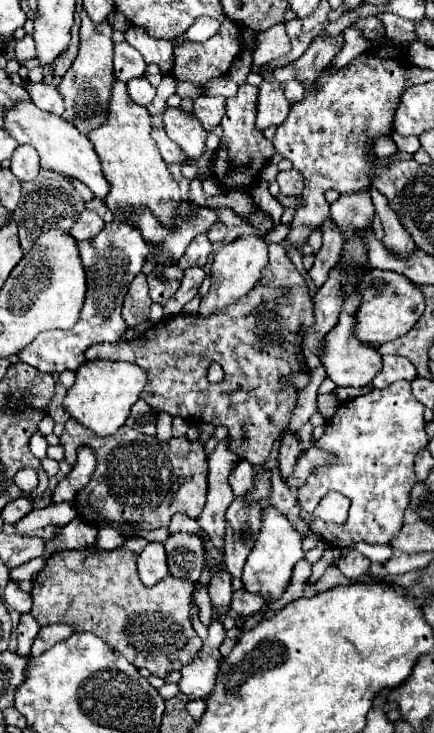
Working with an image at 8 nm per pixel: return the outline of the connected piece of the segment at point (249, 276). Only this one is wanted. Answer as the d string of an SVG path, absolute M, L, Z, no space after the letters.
M242 235L236 241L222 245L218 249L218 253L214 255L214 263L212 263L212 271L210 271L212 285L210 285L210 291L202 299L198 313L210 315L218 309L232 305L240 297L244 297L254 287L254 283L260 279L260 271L266 265L268 265L268 247L266 247L266 241L258 235Z

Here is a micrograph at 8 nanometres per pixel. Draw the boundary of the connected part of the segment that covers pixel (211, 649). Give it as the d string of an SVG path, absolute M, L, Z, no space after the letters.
M214 607L216 617L212 619L212 623L208 627L208 637L204 639L202 649L196 653L196 659L192 659L192 663L188 663L180 669L182 677L178 681L178 689L180 689L180 693L188 695L188 699L206 699L214 687L218 663L222 659L220 645L224 641L224 633L226 633L220 617L226 615L228 611L230 611L230 607L224 607L224 611L216 611L216 607Z

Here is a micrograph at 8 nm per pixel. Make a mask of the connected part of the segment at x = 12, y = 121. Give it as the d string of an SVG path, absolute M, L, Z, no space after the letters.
M22 101L22 103L16 103L12 109L6 109L4 127L18 143L28 143L38 151L40 163L44 169L64 173L64 175L70 175L70 177L86 183L98 199L104 199L106 193L110 191L108 181L104 179L104 173L100 167L100 159L92 147L92 141L88 137L80 135L80 131L76 129L74 123L68 123L62 117L40 111L30 101Z

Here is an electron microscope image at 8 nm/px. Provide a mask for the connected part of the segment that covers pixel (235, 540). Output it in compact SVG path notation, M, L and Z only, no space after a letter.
M236 497L226 511L226 543L224 565L232 577L242 577L242 567L250 555L260 531L262 505L246 505L246 497Z

